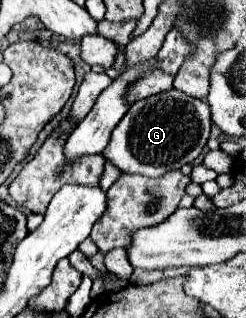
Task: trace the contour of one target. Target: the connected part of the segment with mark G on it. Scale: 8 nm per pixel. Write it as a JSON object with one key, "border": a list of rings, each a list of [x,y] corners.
{"border":[[[170,89],[130,105],[124,119],[114,127],[108,147],[102,151],[120,171],[160,177],[172,169],[192,163],[204,149],[210,135],[210,109],[206,101]]]}

